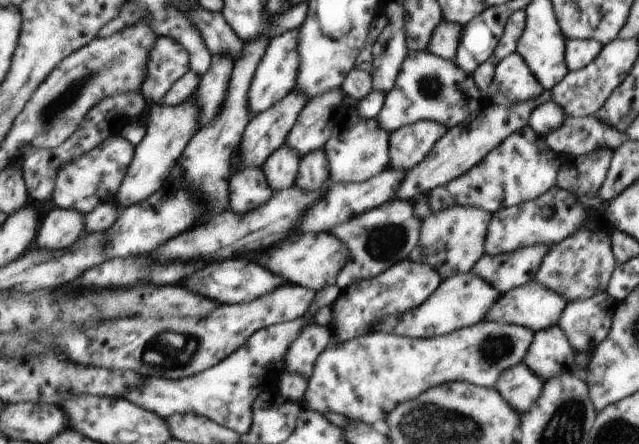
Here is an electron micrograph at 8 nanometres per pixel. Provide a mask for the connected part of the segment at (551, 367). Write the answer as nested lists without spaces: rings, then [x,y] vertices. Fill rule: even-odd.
[[[555,325],[537,330],[522,363],[546,381],[573,370],[570,366],[575,362],[574,352],[564,331]]]

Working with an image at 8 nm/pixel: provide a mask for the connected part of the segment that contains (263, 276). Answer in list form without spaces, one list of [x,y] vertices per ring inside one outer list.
[[[229,258],[225,262],[213,262],[207,268],[191,274],[191,278],[187,278],[185,286],[193,292],[205,294],[209,300],[213,300],[218,305],[223,305],[255,300],[263,294],[272,293],[277,286],[285,286],[285,280],[277,274],[271,274],[269,270],[259,266],[257,262],[241,262],[241,260],[231,260]]]

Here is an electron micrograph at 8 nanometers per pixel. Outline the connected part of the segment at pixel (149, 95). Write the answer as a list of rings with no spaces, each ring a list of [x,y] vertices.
[[[158,36],[155,48],[148,54],[145,78],[140,86],[147,103],[162,104],[161,98],[171,88],[177,78],[181,78],[188,68],[188,54],[175,40]]]

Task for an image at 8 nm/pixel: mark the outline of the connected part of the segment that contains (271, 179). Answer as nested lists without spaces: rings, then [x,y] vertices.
[[[281,144],[263,160],[264,176],[273,191],[283,190],[294,184],[298,162],[299,156],[285,144]]]

